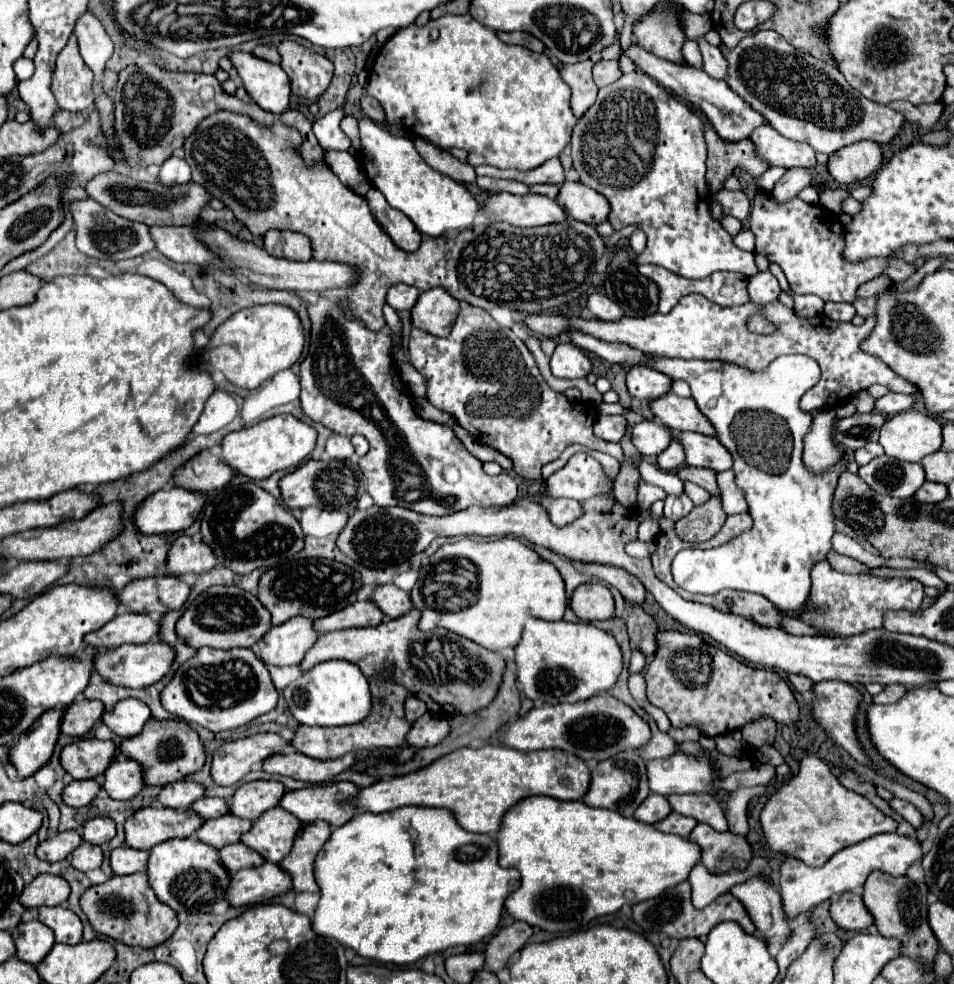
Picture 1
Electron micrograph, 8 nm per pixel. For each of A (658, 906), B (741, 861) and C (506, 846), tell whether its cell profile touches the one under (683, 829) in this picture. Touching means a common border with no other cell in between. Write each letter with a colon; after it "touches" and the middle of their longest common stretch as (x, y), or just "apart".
A: apart
B: touches (691, 831)
C: touches (669, 832)

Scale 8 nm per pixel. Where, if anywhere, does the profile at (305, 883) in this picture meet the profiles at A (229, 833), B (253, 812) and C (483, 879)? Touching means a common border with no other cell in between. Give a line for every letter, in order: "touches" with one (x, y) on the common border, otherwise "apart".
A: apart
B: apart
C: touches (315, 858)

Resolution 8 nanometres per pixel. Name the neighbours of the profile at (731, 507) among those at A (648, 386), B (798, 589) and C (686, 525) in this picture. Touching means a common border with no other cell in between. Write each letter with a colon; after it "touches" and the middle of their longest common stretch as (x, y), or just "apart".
A: apart
B: touches (741, 489)
C: touches (722, 507)

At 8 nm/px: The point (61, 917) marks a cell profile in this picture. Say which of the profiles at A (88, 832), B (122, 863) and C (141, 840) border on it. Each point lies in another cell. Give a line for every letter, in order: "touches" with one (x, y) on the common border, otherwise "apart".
A: apart
B: apart
C: apart

